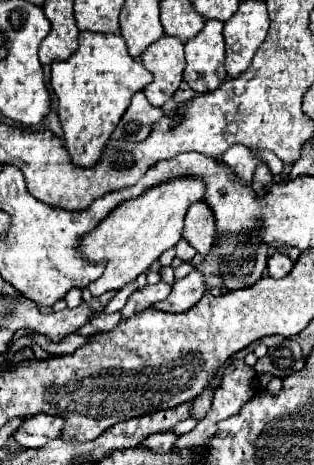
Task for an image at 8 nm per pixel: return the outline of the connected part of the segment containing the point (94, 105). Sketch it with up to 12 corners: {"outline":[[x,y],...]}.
{"outline":[[120,34],[52,64],[66,150],[94,166],[152,82]]}

